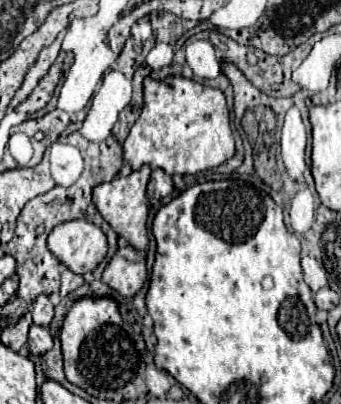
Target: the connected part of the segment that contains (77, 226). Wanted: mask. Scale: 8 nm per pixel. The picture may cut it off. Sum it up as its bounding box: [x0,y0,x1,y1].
[47,219,107,273]

